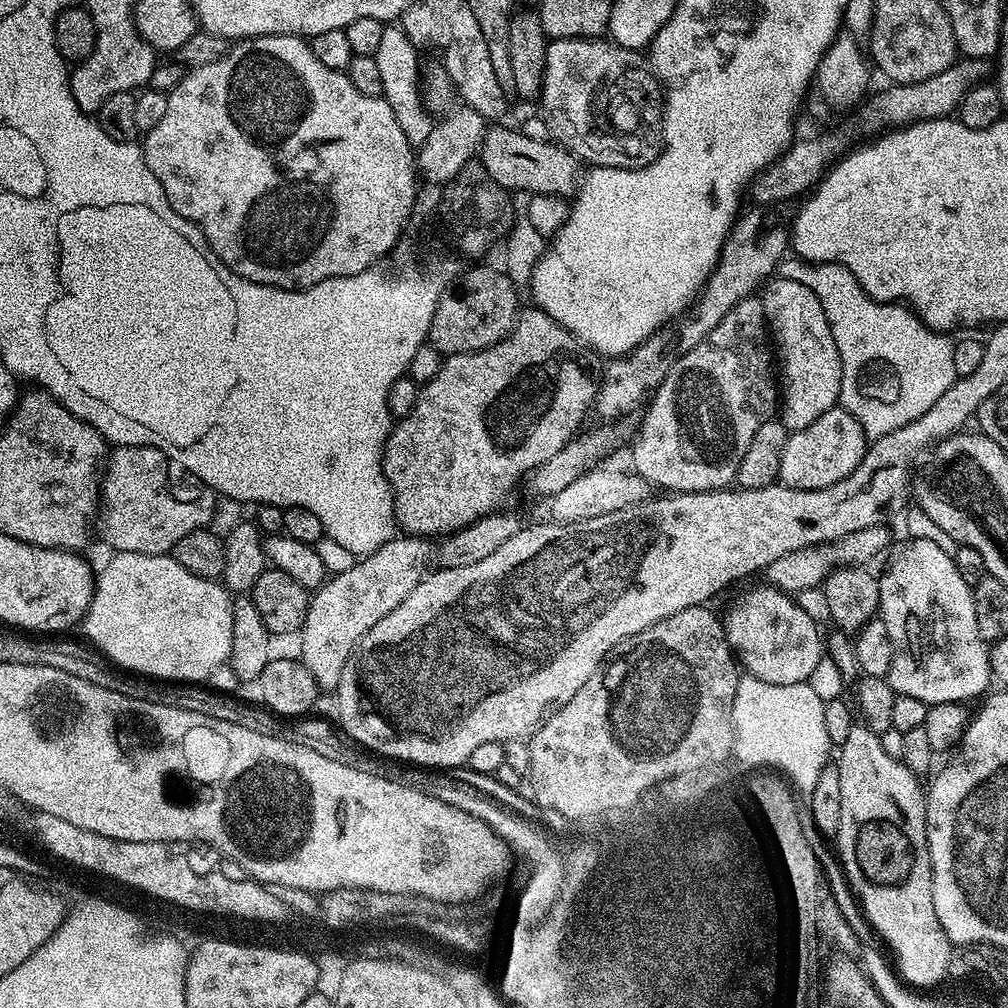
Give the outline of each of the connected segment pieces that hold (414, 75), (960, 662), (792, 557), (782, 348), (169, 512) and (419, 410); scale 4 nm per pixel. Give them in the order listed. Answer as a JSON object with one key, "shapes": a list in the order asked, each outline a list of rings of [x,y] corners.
{"shapes":[[[[385,27],[382,34],[382,42],[378,46],[378,54],[375,56],[378,62],[378,70],[382,73],[383,97],[394,110],[394,118],[398,118],[398,126],[406,134],[406,138],[413,146],[422,145],[429,137],[434,125],[422,95],[422,59],[416,45],[410,42],[403,27]]],[[[916,537],[904,538],[904,541],[895,544],[889,551],[890,564],[886,572],[879,577],[879,602],[880,619],[886,622],[886,630],[889,631],[892,658],[890,670],[887,674],[887,680],[890,686],[895,690],[896,694],[904,697],[918,698],[926,705],[934,705],[938,703],[950,702],[968,702],[968,699],[980,695],[990,684],[992,684],[992,668],[989,666],[989,649],[986,642],[981,638],[978,630],[977,614],[974,611],[973,587],[963,580],[962,575],[958,572],[955,557],[940,544],[932,542],[929,539],[918,539]]],[[[885,525],[866,526],[862,530],[854,530],[852,534],[846,534],[837,540],[829,540],[823,544],[806,546],[800,550],[790,550],[790,554],[782,554],[782,558],[774,558],[764,569],[763,579],[773,588],[781,592],[797,594],[796,592],[808,592],[811,588],[819,589],[824,579],[841,566],[864,566],[872,560],[880,551],[889,547],[888,531]]],[[[782,275],[769,279],[763,285],[762,299],[764,319],[774,341],[774,352],[782,373],[778,419],[789,433],[806,430],[806,426],[810,426],[810,422],[818,422],[826,410],[837,407],[840,399],[842,358],[838,354],[834,334],[830,334],[830,322],[826,322],[826,314],[822,314],[822,302],[818,302],[812,291],[806,290],[806,286],[797,280]]],[[[116,446],[107,453],[106,471],[100,482],[100,502],[98,505],[98,536],[105,540],[116,552],[133,552],[143,556],[163,556],[171,553],[172,548],[186,534],[211,525],[212,515],[216,512],[217,497],[204,494],[200,504],[196,500],[179,500],[168,489],[168,468],[170,461],[162,450],[150,446]]],[[[529,306],[517,315],[512,331],[498,341],[494,346],[483,348],[480,352],[453,352],[441,363],[438,374],[430,383],[420,389],[420,397],[416,400],[414,410],[408,416],[399,417],[395,421],[393,430],[384,444],[384,471],[390,474],[392,485],[392,501],[396,506],[397,525],[405,533],[421,538],[443,537],[445,534],[457,532],[459,528],[465,528],[473,524],[475,520],[481,520],[490,512],[497,511],[500,504],[516,488],[516,483],[523,481],[529,472],[533,472],[542,462],[554,458],[554,454],[561,452],[581,431],[580,423],[584,415],[593,411],[596,403],[596,389],[598,387],[598,368],[592,365],[593,357],[578,343],[577,337],[567,332],[550,314],[543,312],[541,308]]]]}

